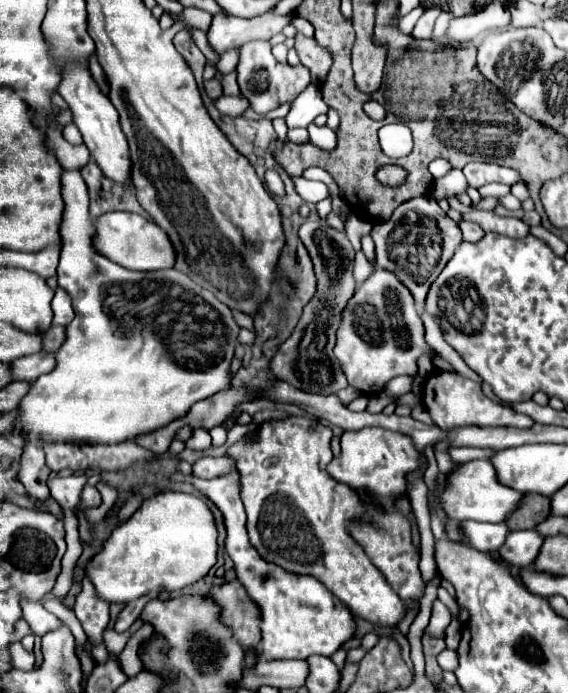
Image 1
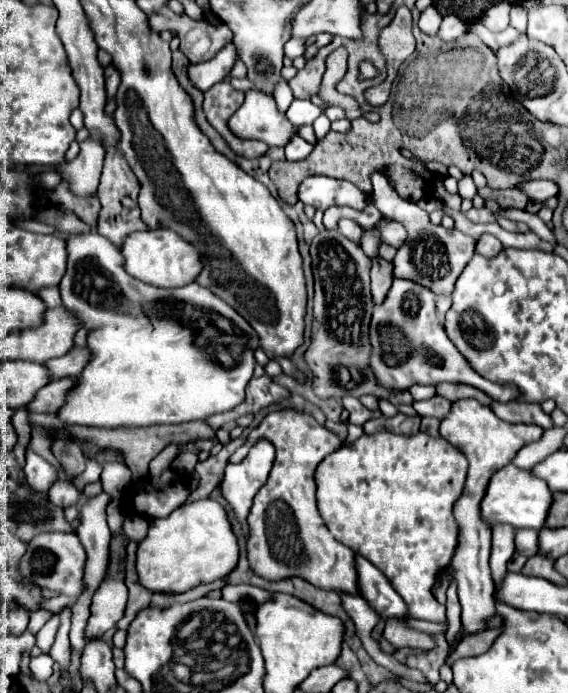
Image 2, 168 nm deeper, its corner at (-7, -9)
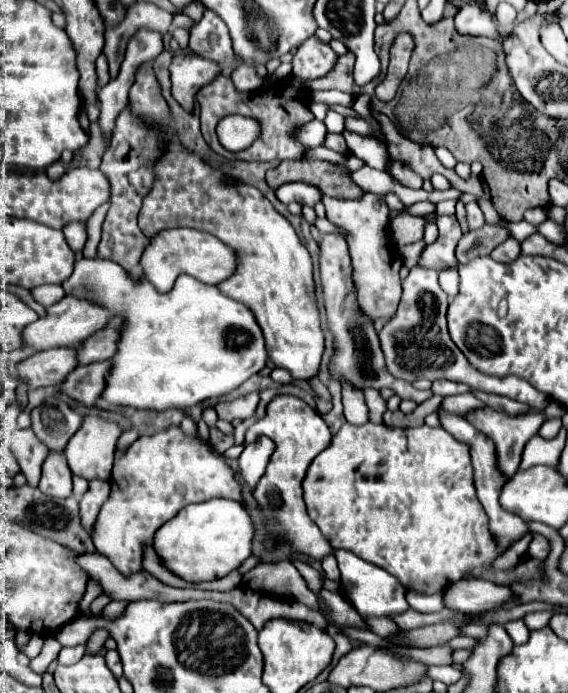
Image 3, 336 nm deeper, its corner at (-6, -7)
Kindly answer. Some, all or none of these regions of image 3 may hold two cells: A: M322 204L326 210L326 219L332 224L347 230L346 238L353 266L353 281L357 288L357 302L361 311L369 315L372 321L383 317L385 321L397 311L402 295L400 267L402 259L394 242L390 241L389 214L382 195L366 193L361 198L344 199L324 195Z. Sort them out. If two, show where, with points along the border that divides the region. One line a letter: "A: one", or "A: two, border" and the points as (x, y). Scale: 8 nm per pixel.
A: one

